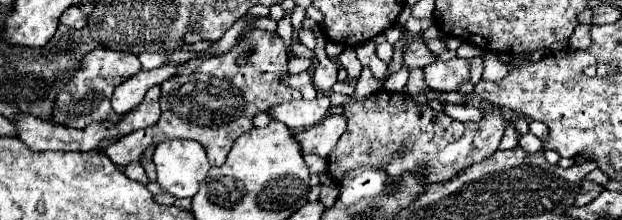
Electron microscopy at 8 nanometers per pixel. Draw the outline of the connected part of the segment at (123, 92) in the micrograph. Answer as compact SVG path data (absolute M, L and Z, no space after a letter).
M162 65L158 69L140 71L138 75L130 77L128 81L124 81L122 85L118 85L114 89L112 109L116 113L128 113L128 111L132 111L144 99L144 93L152 85L160 85L160 81L166 81L168 77L172 77L176 73L176 69L178 69L178 65Z

